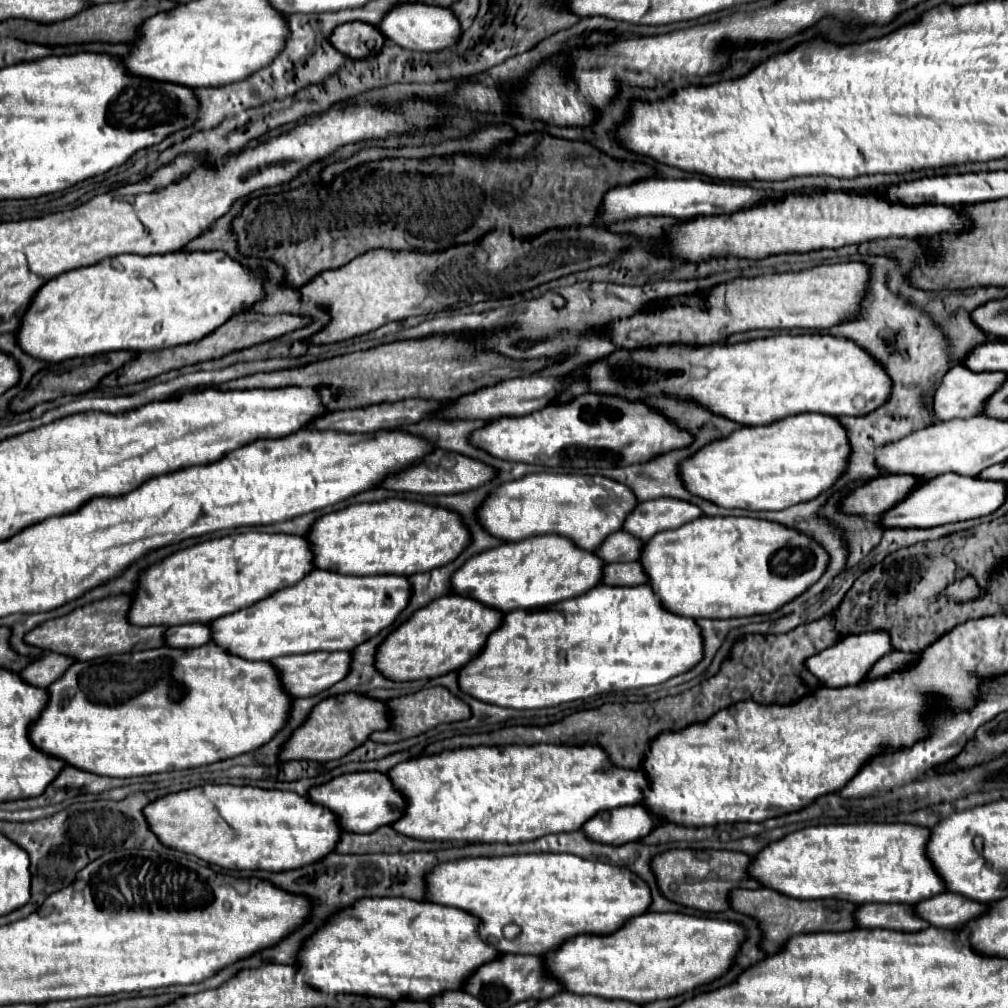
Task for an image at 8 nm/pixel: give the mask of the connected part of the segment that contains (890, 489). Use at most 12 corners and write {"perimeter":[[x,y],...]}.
{"perimeter":[[914,475],[870,479],[844,499],[858,515],[886,513],[922,481]]}

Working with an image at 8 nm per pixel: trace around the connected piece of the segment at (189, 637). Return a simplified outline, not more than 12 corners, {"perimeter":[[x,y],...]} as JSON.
{"perimeter":[[210,625],[168,627],[166,643],[180,649],[212,641]]}

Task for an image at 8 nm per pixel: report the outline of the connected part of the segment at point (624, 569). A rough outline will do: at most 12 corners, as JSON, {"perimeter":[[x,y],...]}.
{"perimeter":[[640,561],[610,563],[606,585],[642,585],[648,575]]}

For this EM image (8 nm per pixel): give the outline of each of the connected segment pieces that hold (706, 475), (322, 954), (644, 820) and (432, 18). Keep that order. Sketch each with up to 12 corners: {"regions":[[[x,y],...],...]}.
{"regions":[[[806,413],[682,465],[716,505],[778,511],[846,473],[848,431]],[[362,899],[298,953],[330,993],[432,999],[502,953],[462,909]],[[642,805],[590,817],[590,841],[624,845],[640,841],[660,821]],[[400,5],[378,25],[396,45],[424,53],[462,37],[454,11]]]}

